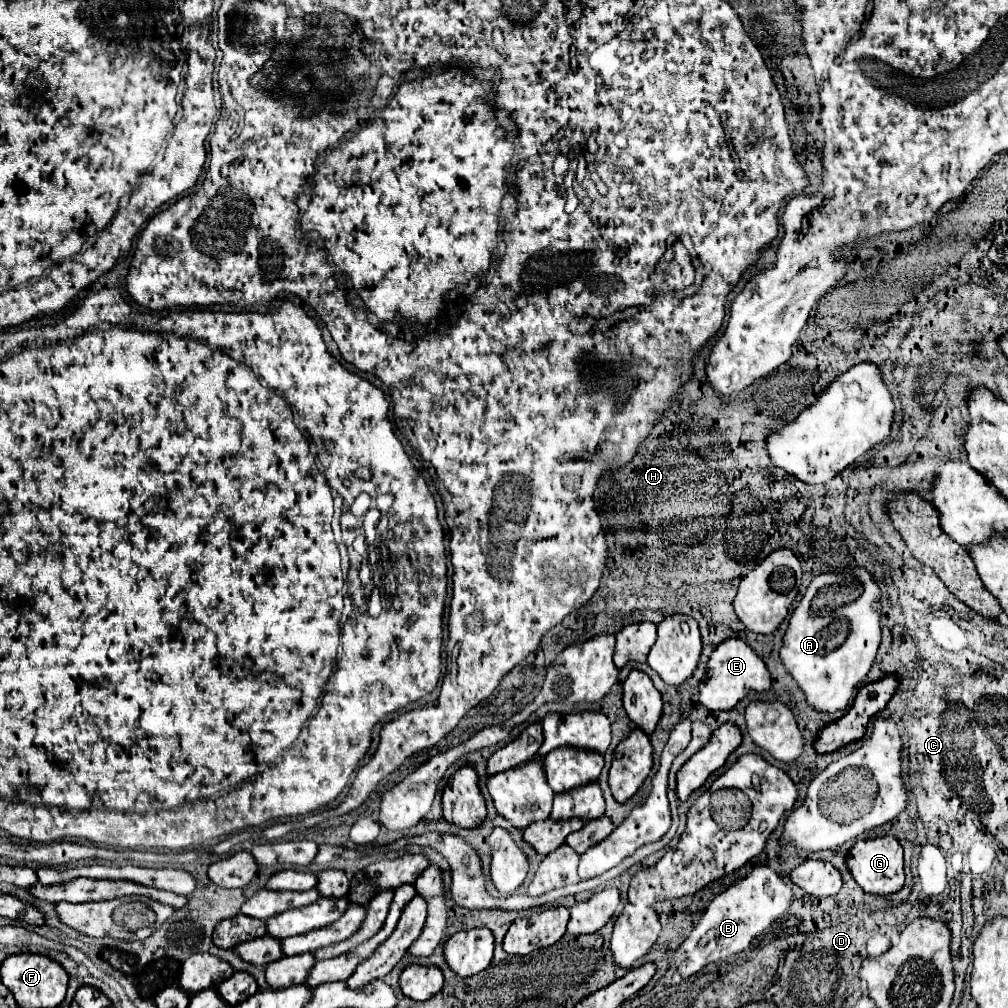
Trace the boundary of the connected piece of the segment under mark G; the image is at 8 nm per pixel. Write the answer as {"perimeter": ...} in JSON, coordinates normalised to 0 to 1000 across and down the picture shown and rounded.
{"perimeter":[[[887,829],[849,835],[849,839],[843,843],[839,855],[841,855],[841,861],[843,861],[845,869],[847,869],[847,873],[861,887],[879,889],[879,887],[887,887],[887,885],[895,883],[895,879],[897,879],[895,839],[893,839],[893,835]]]}

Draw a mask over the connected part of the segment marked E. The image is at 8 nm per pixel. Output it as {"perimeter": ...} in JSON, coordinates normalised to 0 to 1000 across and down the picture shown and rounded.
{"perimeter":[[[720,635],[716,637],[704,651],[704,673],[694,679],[694,696],[702,704],[726,704],[734,694],[738,694],[744,687],[760,687],[766,681],[764,667],[758,655],[738,637],[738,635]]]}

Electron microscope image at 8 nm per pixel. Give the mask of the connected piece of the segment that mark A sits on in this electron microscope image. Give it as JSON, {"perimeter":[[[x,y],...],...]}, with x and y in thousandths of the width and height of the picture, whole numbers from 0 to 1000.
{"perimeter":[[[849,562],[835,571],[825,567],[813,569],[804,577],[798,593],[784,611],[774,653],[798,685],[806,702],[829,706],[841,700],[869,655],[875,635],[873,611],[873,583],[857,562]]]}

